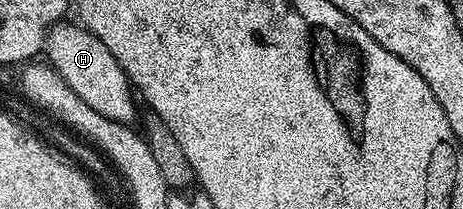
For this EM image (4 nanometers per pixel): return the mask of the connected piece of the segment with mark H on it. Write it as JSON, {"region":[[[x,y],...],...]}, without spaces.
{"region":[[[85,29],[84,32],[77,32],[77,38],[63,42],[63,46],[53,38],[51,50],[44,50],[43,54],[48,64],[57,70],[72,92],[75,92],[88,107],[95,109],[109,120],[126,124],[136,123],[138,99],[135,97],[134,87],[119,60],[111,56],[107,44],[103,44],[99,36]]]}

